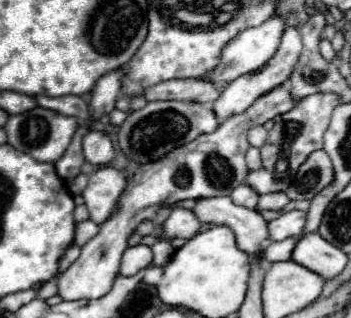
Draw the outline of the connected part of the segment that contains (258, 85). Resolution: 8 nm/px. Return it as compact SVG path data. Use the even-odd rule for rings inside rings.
M288 27L288 29L284 31L282 45L280 45L280 49L276 51L276 55L274 55L262 69L256 69L254 73L244 73L242 77L234 79L234 81L222 91L222 95L212 103L212 109L214 109L216 117L218 117L218 119L226 119L226 117L244 113L258 97L266 95L268 91L276 89L278 85L286 83L288 77L290 77L290 73L292 73L292 69L294 69L294 65L296 65L296 61L298 61L298 57L300 57L300 51L302 51L302 37L300 37L300 33L298 33L298 27Z

